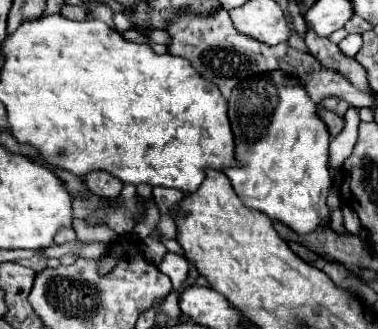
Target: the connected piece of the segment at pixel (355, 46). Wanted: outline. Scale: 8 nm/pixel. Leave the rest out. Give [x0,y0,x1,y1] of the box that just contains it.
[338,34,361,57]

